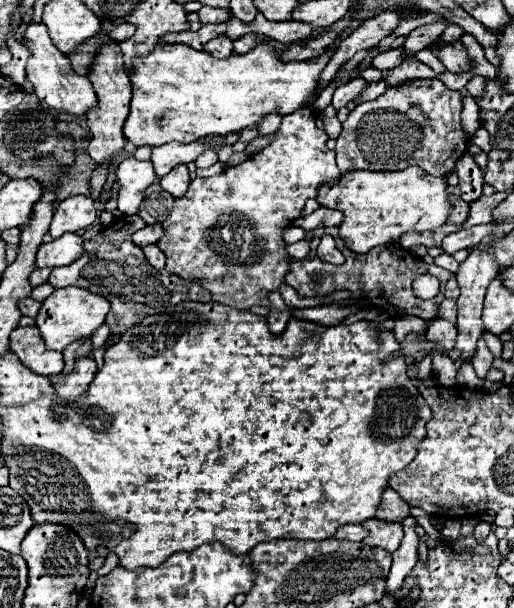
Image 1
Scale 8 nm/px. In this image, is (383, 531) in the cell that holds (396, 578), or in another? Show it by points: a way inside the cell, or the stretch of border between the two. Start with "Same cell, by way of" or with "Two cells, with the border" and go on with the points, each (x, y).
Two cells, with the border (393, 553), (398, 549), (398, 546), (400, 545), (400, 542), (403, 538), (403, 526), (401, 522)

